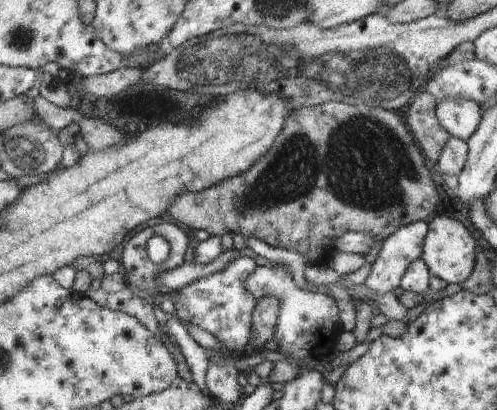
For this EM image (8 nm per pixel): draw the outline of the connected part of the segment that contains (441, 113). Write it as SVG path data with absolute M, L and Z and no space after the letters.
M462 97L435 103L434 114L444 132L465 142L475 133L481 117L479 106Z

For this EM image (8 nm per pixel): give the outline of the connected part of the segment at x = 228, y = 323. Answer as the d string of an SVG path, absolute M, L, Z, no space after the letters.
M240 256L231 260L223 270L185 285L177 292L178 300L174 306L177 315L189 326L211 334L227 350L247 351L256 299L246 290L245 282L255 268L253 260Z

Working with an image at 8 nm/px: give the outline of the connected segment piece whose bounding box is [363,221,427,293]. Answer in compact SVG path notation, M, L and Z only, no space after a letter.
M416 221L383 239L363 285L376 293L391 292L400 284L405 270L420 259L426 233L427 222Z

